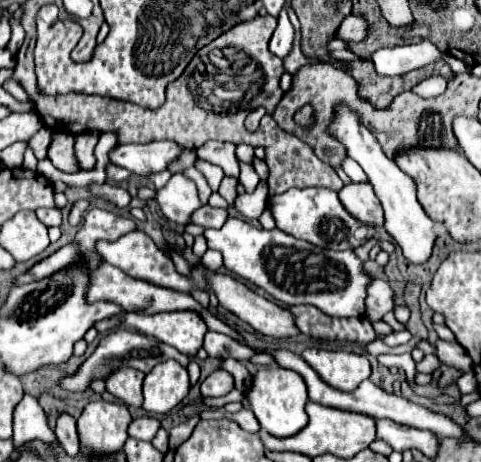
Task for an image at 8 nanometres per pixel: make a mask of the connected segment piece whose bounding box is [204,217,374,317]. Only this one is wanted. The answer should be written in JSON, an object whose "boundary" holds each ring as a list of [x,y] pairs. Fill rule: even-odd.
{"boundary":[[[230,217],[218,231],[206,229],[204,237],[210,249],[222,253],[228,271],[268,291],[276,301],[288,307],[314,305],[328,317],[364,317],[366,287],[374,277],[364,271],[364,265],[354,251],[318,249],[300,239],[294,239],[292,243],[292,237],[278,229],[258,231],[250,223],[234,217]],[[286,251],[294,251],[294,257],[280,257]]]}

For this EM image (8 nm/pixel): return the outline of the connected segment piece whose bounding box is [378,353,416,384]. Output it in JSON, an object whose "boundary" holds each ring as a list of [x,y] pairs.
{"boundary":[[[404,353],[404,355],[380,355],[378,361],[380,361],[382,365],[386,365],[388,369],[390,369],[390,367],[404,369],[406,379],[412,384],[415,384],[414,373],[416,373],[416,365],[414,365],[414,359],[412,359],[410,353]]]}

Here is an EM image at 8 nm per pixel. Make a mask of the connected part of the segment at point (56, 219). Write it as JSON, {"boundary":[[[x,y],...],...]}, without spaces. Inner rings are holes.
{"boundary":[[[38,209],[36,215],[46,227],[58,227],[62,223],[62,211],[60,209]]]}

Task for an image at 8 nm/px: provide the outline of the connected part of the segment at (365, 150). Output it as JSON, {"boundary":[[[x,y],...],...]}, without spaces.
{"boundary":[[[344,103],[334,105],[334,119],[328,125],[328,133],[340,141],[348,153],[368,175],[370,185],[374,187],[376,197],[382,203],[384,209],[384,227],[386,231],[396,239],[396,243],[402,247],[404,257],[412,263],[424,263],[434,247],[436,241],[436,231],[434,231],[434,221],[426,215],[422,205],[416,199],[416,185],[410,175],[406,175],[380,147],[378,139],[370,133],[366,125],[362,125],[360,117],[356,111],[352,111]]]}

